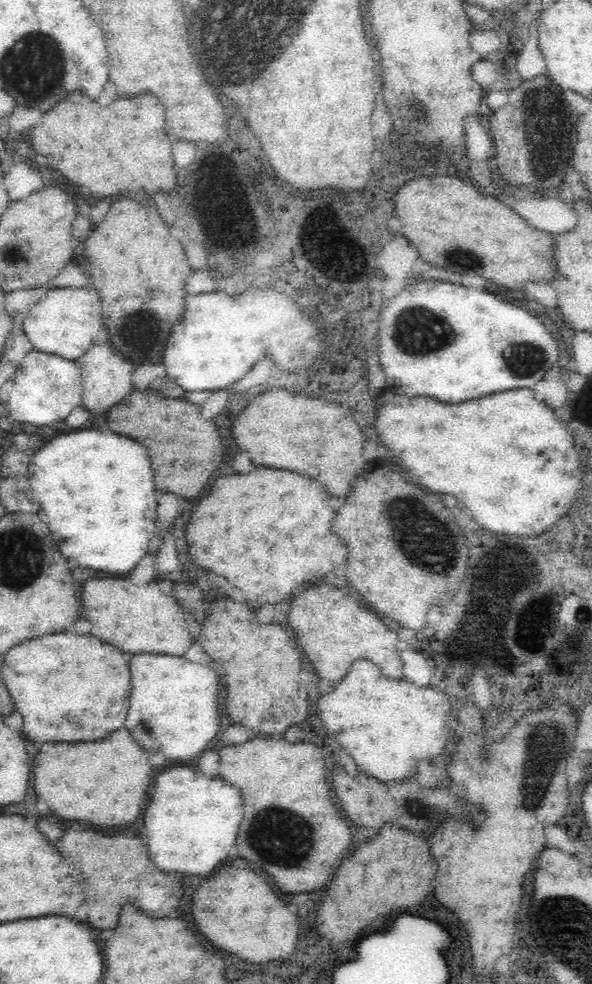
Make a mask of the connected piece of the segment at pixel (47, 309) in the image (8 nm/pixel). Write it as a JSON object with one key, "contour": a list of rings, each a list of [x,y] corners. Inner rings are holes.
{"contour":[[[88,286],[80,288],[51,288],[38,300],[23,320],[23,330],[32,344],[33,349],[53,355],[77,360],[92,345],[95,335],[102,326],[103,315],[100,301],[98,301],[98,316],[92,316],[92,296]],[[94,318],[94,324],[92,324]]]}

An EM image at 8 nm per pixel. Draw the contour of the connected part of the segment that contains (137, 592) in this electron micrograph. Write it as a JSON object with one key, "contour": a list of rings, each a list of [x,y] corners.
{"contour":[[[125,576],[115,578],[88,578],[82,584],[83,620],[92,622],[91,633],[120,650],[134,653],[168,653],[172,656],[184,655],[192,640],[186,622],[186,612],[170,594],[167,587],[147,582],[137,585]]]}

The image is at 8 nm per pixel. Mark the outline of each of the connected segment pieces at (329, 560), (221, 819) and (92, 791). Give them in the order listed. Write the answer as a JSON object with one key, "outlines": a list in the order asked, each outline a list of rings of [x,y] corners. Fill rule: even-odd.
{"outlines":[[[[252,468],[252,472],[246,476],[244,474],[220,476],[218,480],[208,482],[208,490],[232,490],[232,492],[226,492],[226,494],[210,492],[208,498],[204,492],[198,498],[198,504],[194,506],[188,520],[188,536],[186,536],[188,552],[198,566],[208,568],[214,574],[228,580],[234,588],[242,590],[250,598],[250,602],[254,604],[282,602],[302,582],[328,574],[338,562],[346,560],[344,540],[340,540],[330,530],[330,522],[328,522],[330,518],[334,518],[334,508],[330,510],[330,504],[326,502],[328,494],[322,490],[318,482],[294,472],[272,470],[272,468]],[[308,526],[310,526],[310,534],[314,538],[318,536],[316,548],[310,550],[314,554],[308,554]]],[[[170,766],[154,778],[150,800],[144,808],[148,830],[148,856],[160,870],[210,874],[234,844],[242,820],[239,788],[222,780],[206,777],[190,766]]],[[[128,728],[88,742],[44,742],[32,764],[38,796],[46,796],[62,818],[90,820],[102,826],[128,824],[140,814],[140,796],[146,796],[152,766],[148,752],[132,738]]]]}

